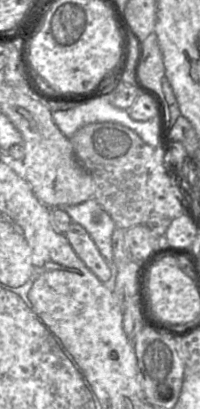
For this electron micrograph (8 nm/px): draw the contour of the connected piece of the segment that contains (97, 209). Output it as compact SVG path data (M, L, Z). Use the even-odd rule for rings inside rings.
M92 198L77 205L56 208L62 208L70 216L72 223L81 225L89 233L102 256L107 262L113 264L112 235L117 227L111 216L95 199Z

